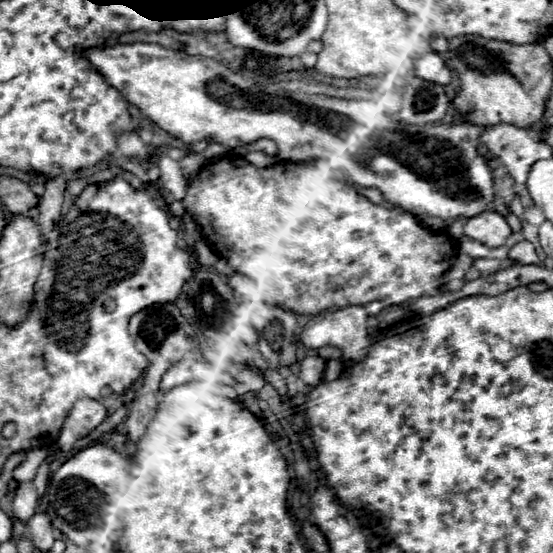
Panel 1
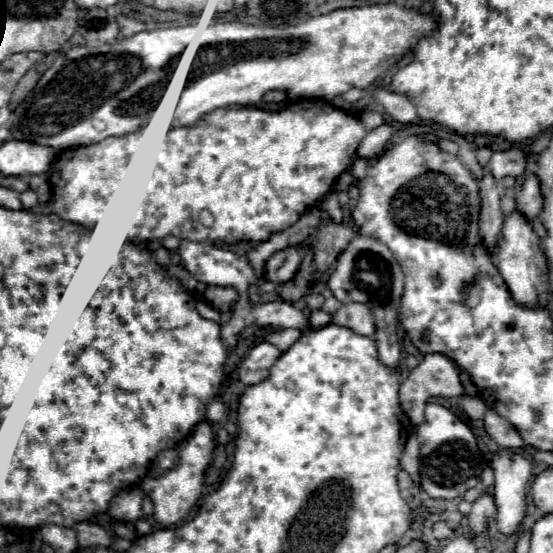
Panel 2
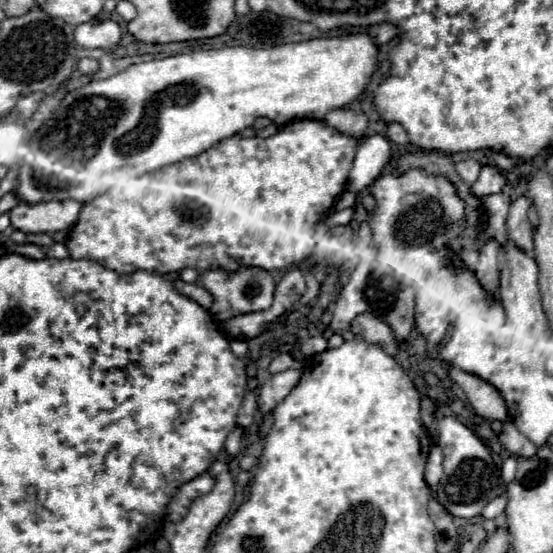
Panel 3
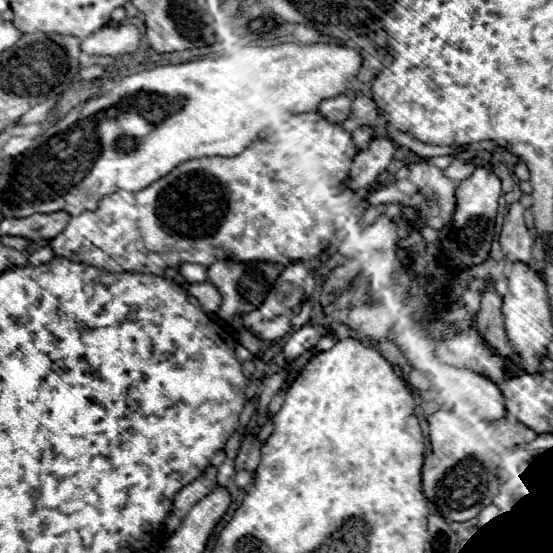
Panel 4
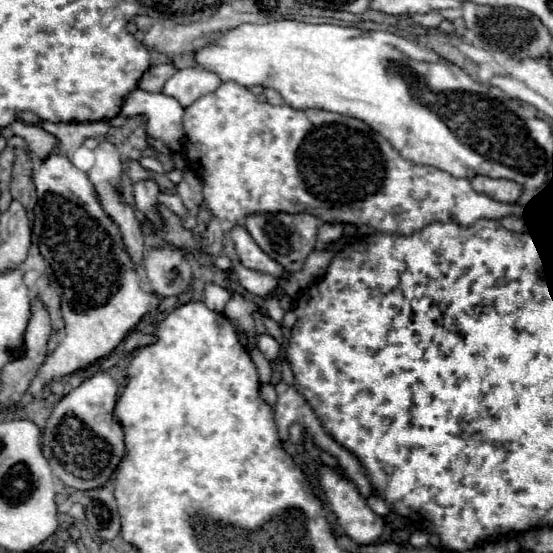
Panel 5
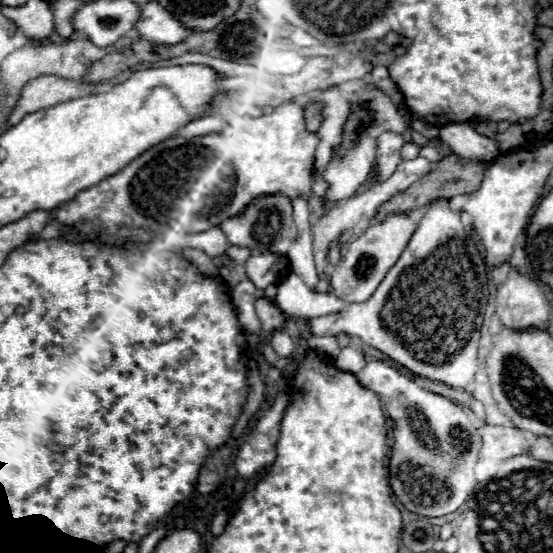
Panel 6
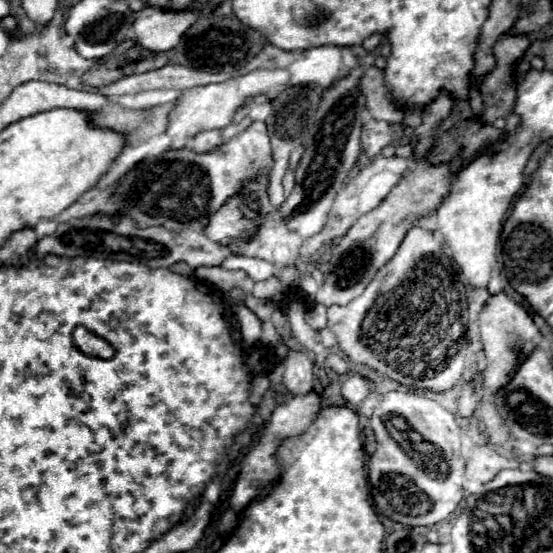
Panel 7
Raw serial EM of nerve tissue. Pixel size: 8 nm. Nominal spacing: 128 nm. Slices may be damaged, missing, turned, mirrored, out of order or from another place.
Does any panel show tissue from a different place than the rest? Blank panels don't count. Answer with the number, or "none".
none

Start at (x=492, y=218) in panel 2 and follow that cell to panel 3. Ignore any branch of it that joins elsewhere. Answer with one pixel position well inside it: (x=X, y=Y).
(x=488, y=269)

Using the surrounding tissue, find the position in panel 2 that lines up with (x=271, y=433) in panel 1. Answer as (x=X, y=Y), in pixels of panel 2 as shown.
(x=256, y=372)

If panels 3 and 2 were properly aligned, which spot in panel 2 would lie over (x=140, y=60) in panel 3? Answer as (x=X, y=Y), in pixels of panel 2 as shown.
(x=139, y=24)

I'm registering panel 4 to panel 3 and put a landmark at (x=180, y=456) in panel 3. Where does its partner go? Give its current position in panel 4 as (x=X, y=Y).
(x=178, y=460)

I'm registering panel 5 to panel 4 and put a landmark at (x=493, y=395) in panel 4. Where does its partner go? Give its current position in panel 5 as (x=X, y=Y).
(x=37, y=374)

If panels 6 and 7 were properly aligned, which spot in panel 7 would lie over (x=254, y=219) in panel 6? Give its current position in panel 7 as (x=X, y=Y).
(x=235, y=233)

